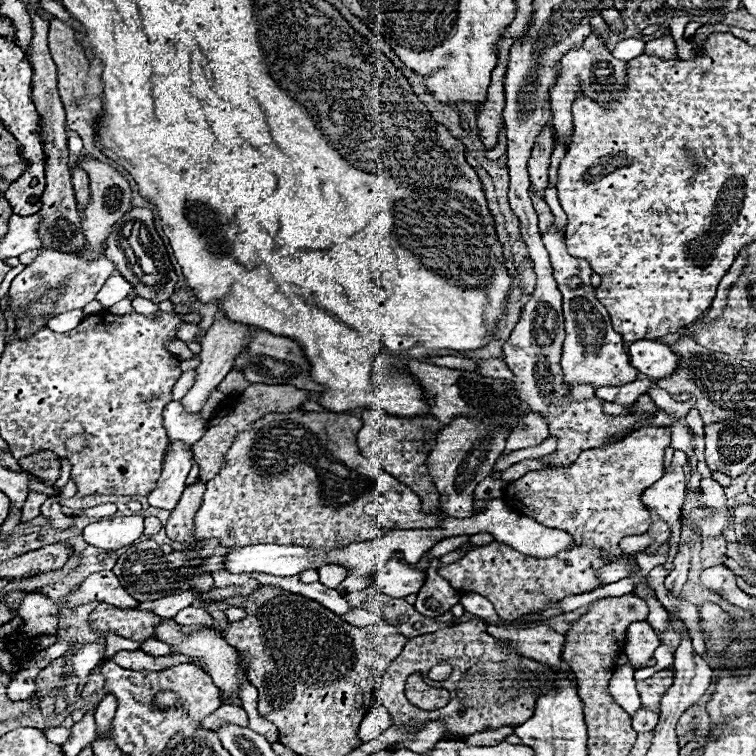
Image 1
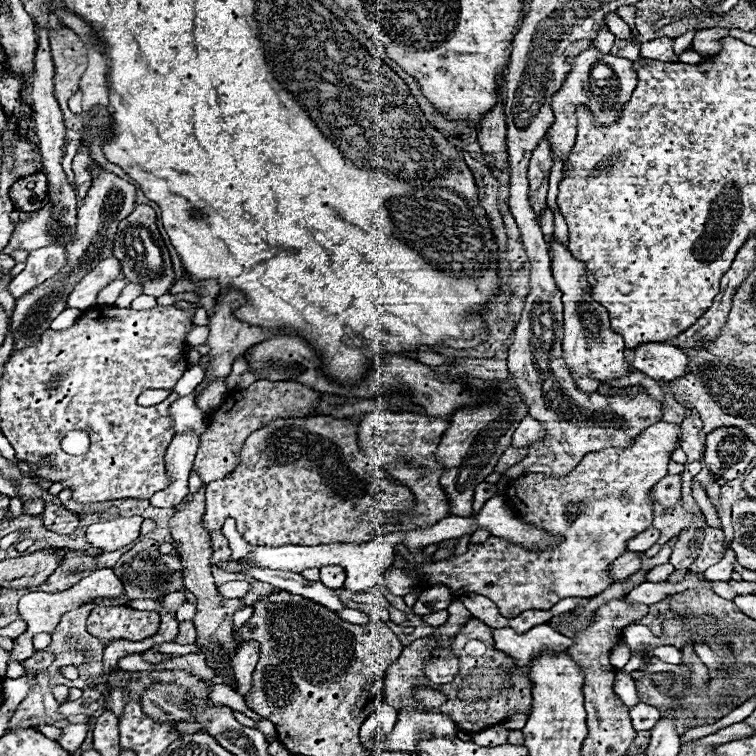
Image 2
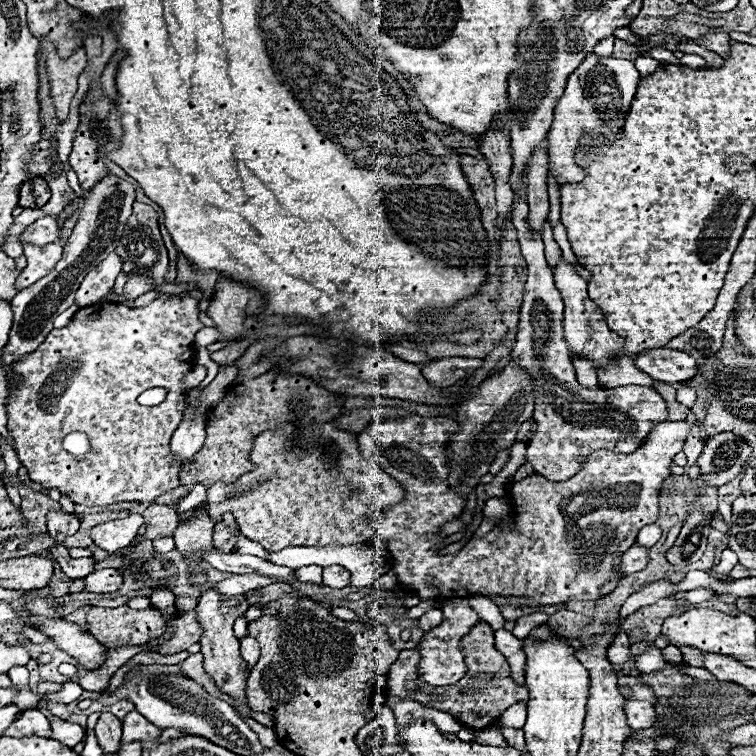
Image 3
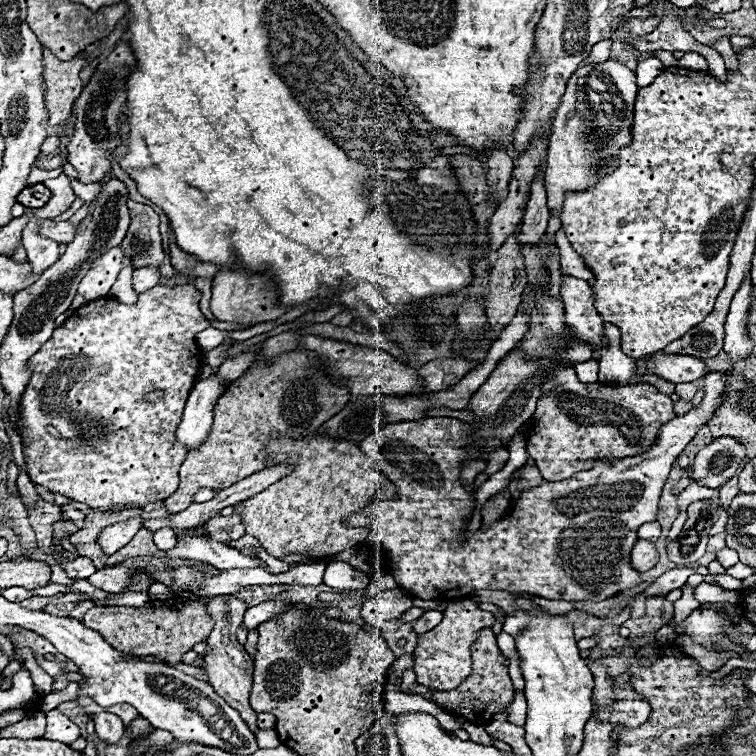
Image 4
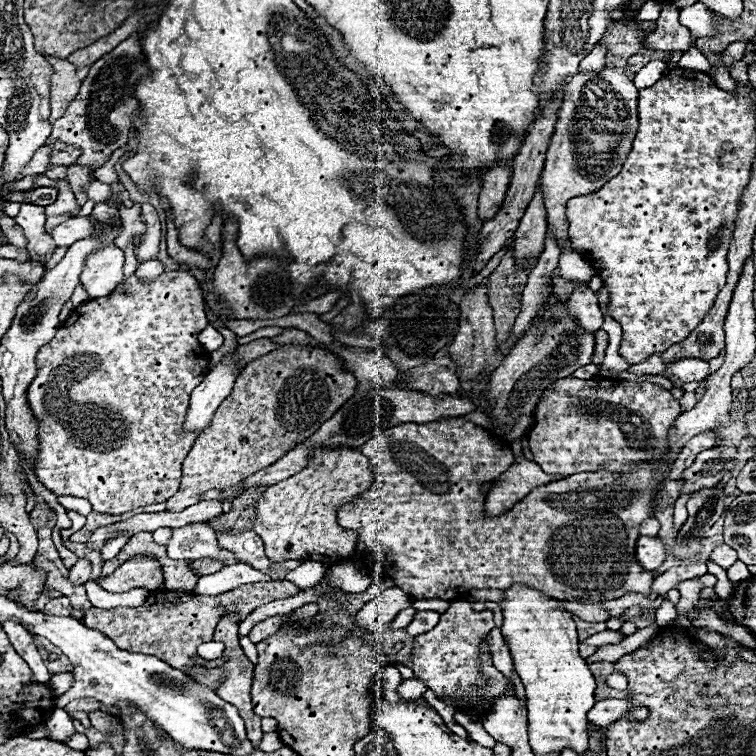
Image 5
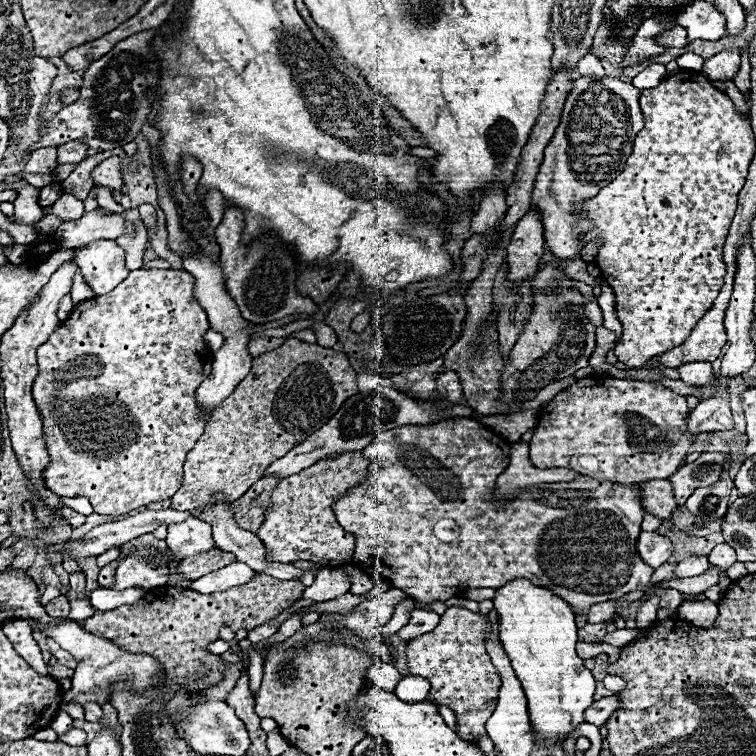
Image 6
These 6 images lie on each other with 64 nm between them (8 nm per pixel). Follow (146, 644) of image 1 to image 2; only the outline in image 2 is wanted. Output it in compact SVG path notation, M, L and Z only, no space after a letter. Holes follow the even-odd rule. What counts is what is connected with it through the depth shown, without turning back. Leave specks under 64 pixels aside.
M166 642L159 645L155 645L150 650L163 654L184 655L197 652L198 646L195 643L191 645L179 645L174 642Z

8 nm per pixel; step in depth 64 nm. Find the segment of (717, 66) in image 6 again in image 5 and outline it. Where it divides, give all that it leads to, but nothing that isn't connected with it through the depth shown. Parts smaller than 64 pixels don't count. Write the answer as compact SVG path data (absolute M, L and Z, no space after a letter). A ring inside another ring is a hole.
M732 42L732 44L728 44L728 48L722 52L722 62L730 64L734 60L742 60L742 56L746 52L746 46L748 46L748 42Z

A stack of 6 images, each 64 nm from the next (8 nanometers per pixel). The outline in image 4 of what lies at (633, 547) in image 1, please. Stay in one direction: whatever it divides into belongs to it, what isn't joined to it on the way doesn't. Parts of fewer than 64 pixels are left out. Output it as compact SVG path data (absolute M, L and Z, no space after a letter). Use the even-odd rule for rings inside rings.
M648 522L648 524L640 526L638 536L640 536L642 540L652 540L652 542L658 542L658 538L660 538L660 524L658 524L658 522Z

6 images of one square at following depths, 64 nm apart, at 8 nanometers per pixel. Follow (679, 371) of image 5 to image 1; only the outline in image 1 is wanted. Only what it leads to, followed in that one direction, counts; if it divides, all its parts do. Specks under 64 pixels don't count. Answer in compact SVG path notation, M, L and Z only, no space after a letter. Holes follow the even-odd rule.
M636 340L628 346L628 354L630 364L652 380L670 376L672 368L678 364L678 356L666 344L656 340Z

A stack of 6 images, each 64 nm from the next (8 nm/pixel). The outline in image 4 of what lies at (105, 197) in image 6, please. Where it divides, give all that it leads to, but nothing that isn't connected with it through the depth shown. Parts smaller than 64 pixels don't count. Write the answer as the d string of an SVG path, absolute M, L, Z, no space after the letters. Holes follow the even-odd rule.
M71 179L71 187L74 190L76 196L80 197L85 202L91 202L98 196L98 192L100 192L102 188L102 184L100 182L96 182L94 184L81 184L77 179Z

